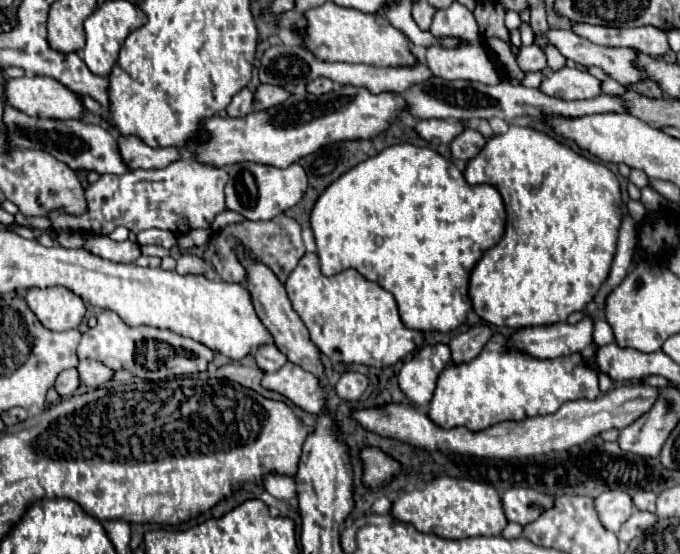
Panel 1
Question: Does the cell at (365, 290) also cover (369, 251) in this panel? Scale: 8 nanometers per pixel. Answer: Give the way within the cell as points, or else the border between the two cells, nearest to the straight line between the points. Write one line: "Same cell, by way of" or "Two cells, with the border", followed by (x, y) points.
Two cells, with the border (327, 275), (336, 275), (336, 273), (349, 268), (356, 269), (368, 281), (378, 283), (382, 289), (391, 293), (396, 300), (399, 312)

